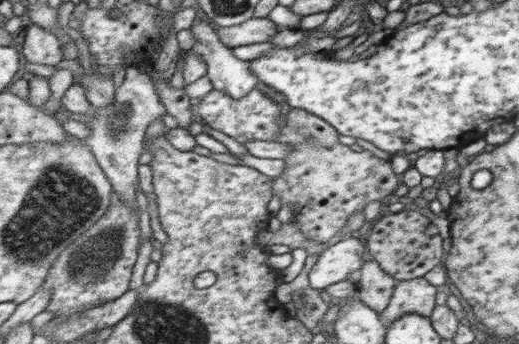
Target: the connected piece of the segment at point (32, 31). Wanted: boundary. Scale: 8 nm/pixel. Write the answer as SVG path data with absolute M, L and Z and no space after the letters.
M37 24L27 26L23 35L23 55L27 62L37 65L57 65L61 61L61 49L59 39L53 33L43 31Z

